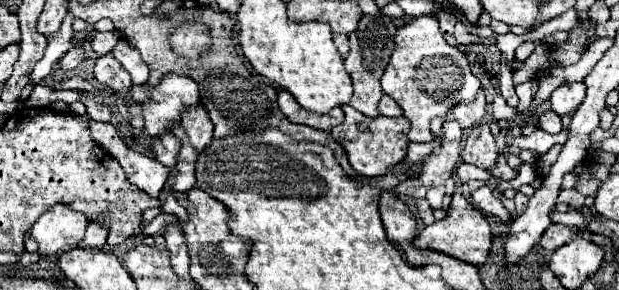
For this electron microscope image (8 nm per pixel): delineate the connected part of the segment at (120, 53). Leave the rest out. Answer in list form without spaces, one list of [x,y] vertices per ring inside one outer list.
[[[124,39],[118,41],[118,45],[114,47],[114,57],[120,61],[120,65],[132,75],[132,83],[142,85],[148,81],[148,65],[142,61],[138,49],[130,47]]]

